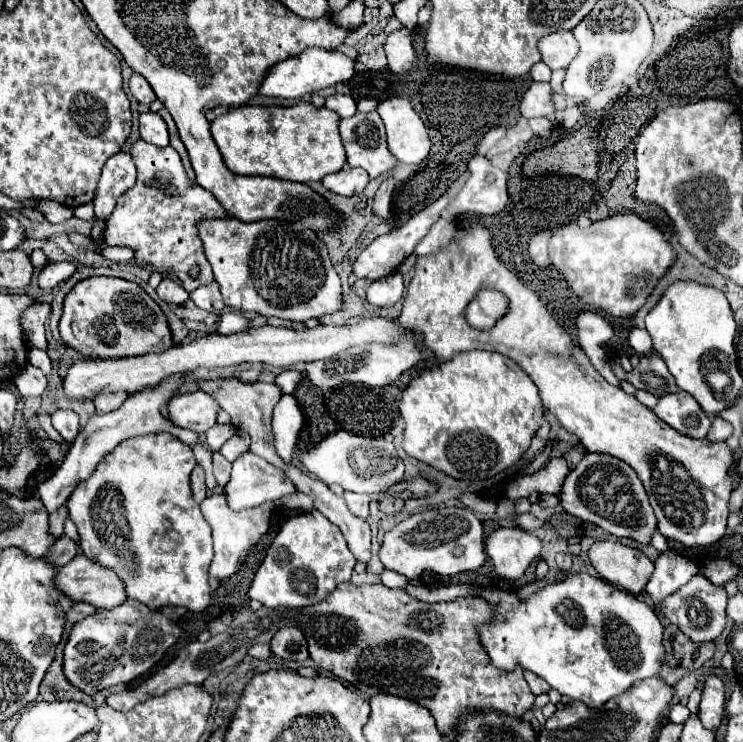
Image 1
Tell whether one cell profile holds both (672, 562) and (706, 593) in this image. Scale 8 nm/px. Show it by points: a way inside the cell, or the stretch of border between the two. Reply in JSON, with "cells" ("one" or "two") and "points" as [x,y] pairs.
{"cells":"two","points":[[660,616],[661,605],[666,596],[677,592],[694,576],[699,575]]}

